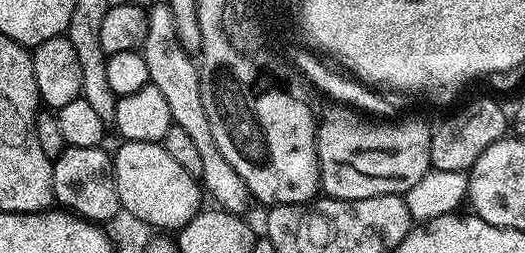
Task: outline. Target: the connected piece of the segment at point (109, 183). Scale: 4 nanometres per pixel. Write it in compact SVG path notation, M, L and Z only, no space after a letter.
M68 146L59 154L59 158L53 161L53 198L62 209L81 215L94 222L106 222L116 212L122 211L119 202L119 190L115 186L115 174L113 173L112 155L104 147L100 148L70 148Z

